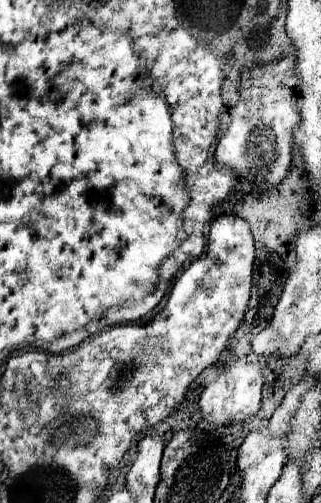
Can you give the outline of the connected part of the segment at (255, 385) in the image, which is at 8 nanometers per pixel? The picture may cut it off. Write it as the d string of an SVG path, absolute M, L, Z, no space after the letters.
M242 358L228 362L224 366L224 372L214 382L210 382L200 394L198 404L200 404L202 416L214 424L232 424L254 416L260 410L262 384L264 384L262 372L260 368L254 368L252 362L244 362Z

